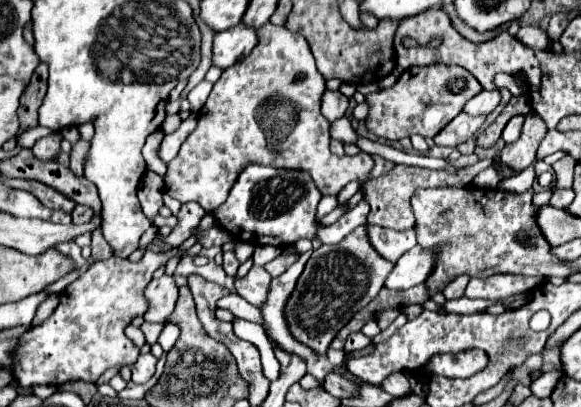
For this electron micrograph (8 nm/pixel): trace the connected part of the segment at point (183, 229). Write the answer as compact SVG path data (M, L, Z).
M184 203L182 209L178 211L178 215L180 215L180 221L172 229L172 233L168 237L158 235L158 239L168 247L180 247L194 233L194 229L198 227L198 223L206 215L206 211L198 203Z

